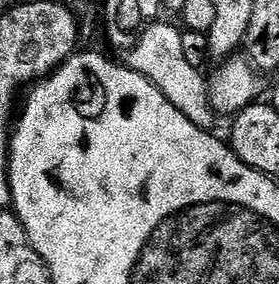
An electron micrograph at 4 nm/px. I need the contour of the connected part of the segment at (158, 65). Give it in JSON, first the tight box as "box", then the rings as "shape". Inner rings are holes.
{"box":[128,30,216,130],"shape":[[[147,30],[142,33],[138,44],[128,53],[128,66],[133,72],[139,72],[141,76],[148,78],[148,82],[152,82],[152,86],[156,86],[156,90],[160,90],[160,94],[164,94],[164,98],[168,98],[168,102],[172,102],[172,106],[176,106],[176,110],[180,110],[180,114],[188,118],[188,122],[207,130],[213,129],[216,113],[210,104],[207,77],[192,74],[188,57],[184,54],[184,46],[180,42],[166,44],[165,34],[154,31]]]}

